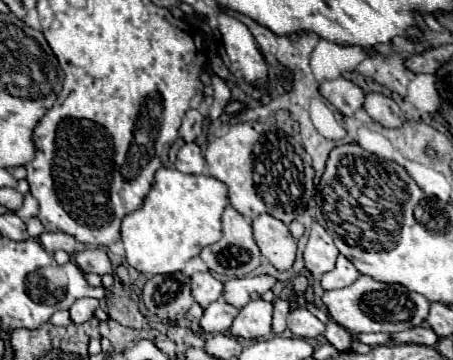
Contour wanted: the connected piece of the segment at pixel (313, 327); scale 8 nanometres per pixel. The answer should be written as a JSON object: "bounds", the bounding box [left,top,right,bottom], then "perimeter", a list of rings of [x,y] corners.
{"bounds":[287,307,325,339],"perimeter":[[[305,307],[291,311],[291,315],[287,317],[287,327],[295,337],[303,337],[303,339],[311,339],[325,333],[325,325]]]}

